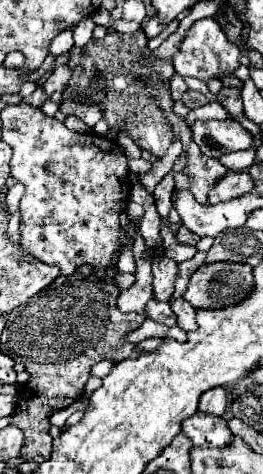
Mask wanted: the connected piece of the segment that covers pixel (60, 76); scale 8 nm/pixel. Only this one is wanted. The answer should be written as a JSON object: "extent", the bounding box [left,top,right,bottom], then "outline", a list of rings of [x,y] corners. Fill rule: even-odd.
{"extent":[44,65,70,103],"outline":[[[62,65],[62,67],[58,67],[50,77],[48,77],[48,81],[44,83],[44,93],[48,95],[48,99],[52,99],[54,103],[60,103],[62,101],[62,91],[64,91],[64,85],[68,83],[68,79],[70,79],[70,67],[66,67],[66,65]]]}

